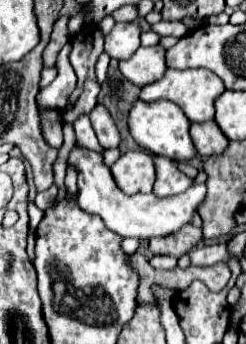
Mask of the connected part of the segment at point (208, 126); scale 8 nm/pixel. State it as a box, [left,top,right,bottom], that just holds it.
[189,120,229,156]

